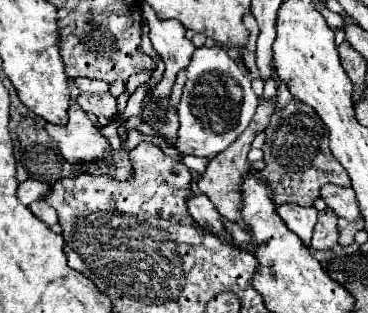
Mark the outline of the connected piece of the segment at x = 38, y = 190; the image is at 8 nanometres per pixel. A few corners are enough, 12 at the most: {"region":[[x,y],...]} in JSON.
{"region":[[28,179],[18,185],[16,195],[28,207],[50,191],[46,183]]}

